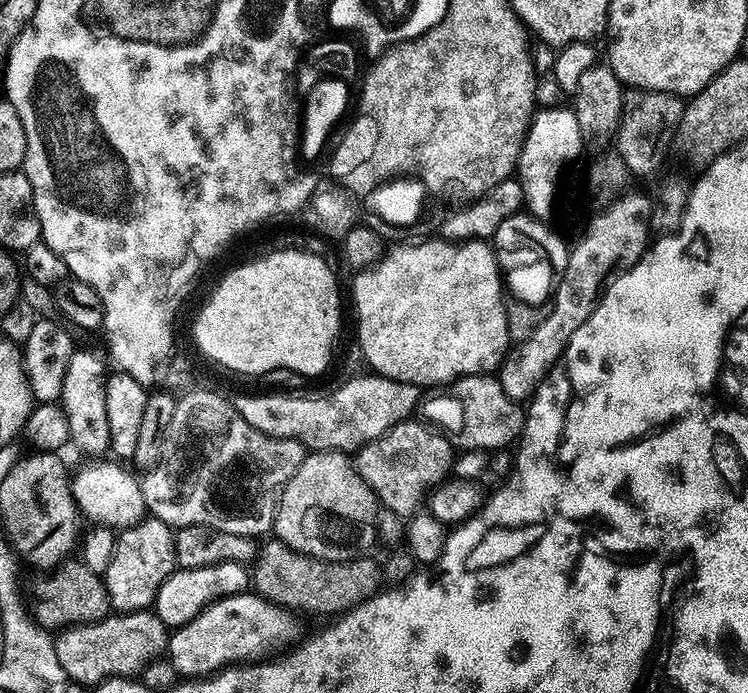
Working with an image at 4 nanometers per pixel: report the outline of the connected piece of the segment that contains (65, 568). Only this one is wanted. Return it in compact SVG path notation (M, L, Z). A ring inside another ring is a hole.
M67 558L55 568L36 574L26 584L26 603L41 628L63 630L74 624L93 624L109 615L108 591L101 576L79 558Z

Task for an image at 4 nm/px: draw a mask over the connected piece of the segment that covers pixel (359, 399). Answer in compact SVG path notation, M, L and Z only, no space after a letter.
M375 374L353 375L353 380L337 386L333 392L325 396L287 396L284 392L268 392L265 396L240 396L234 400L234 407L254 430L262 430L262 434L270 434L274 438L290 438L304 444L305 449L314 452L355 453L357 448L374 442L374 438L384 436L398 422L409 419L417 411L422 400L419 387L410 382L398 382L385 376Z

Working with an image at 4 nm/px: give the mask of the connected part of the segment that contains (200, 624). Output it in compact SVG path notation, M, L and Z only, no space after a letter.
M245 590L237 596L215 600L190 622L175 629L168 637L166 656L181 677L211 676L222 668L271 653L275 644L282 643L291 634L292 620L293 613L257 596L255 591Z

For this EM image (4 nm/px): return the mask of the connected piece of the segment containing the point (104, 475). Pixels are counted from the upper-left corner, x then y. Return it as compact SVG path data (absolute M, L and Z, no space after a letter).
M92 458L71 477L72 497L81 517L113 530L123 530L145 519L146 509L139 479L127 472L123 463L112 458Z

